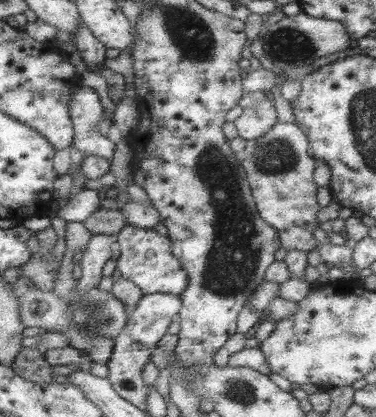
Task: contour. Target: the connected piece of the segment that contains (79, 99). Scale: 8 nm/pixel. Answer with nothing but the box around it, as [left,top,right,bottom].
[70,84,116,160]

